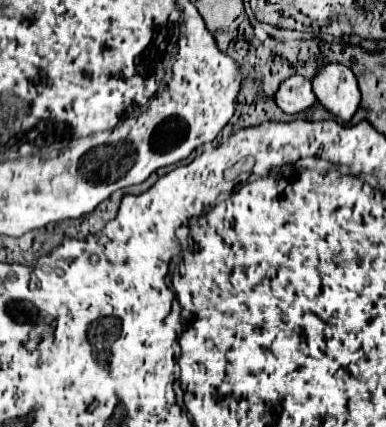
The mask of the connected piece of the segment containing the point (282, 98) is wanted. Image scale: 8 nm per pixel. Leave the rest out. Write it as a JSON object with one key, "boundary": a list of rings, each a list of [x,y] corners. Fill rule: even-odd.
{"boundary":[[[293,75],[283,81],[283,85],[279,87],[279,91],[275,95],[275,101],[285,113],[295,115],[295,113],[301,113],[301,111],[313,107],[317,97],[313,93],[311,81],[303,79],[301,75]]]}

